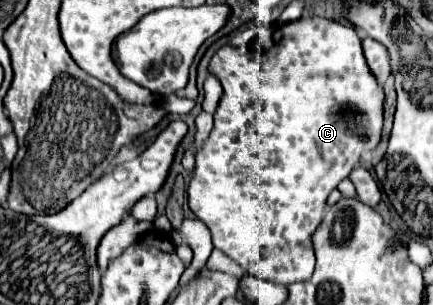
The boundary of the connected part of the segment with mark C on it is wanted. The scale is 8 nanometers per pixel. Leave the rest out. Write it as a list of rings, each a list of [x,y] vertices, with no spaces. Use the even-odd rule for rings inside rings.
[[[299,18],[295,22],[289,22],[281,28],[275,28],[271,34],[271,40],[265,44],[249,44],[245,48],[235,48],[235,46],[223,46],[221,50],[215,52],[211,66],[211,72],[215,72],[215,76],[219,78],[221,86],[223,86],[223,96],[219,100],[217,112],[213,114],[213,130],[207,136],[207,140],[203,142],[203,146],[199,148],[199,152],[195,152],[195,172],[189,184],[189,208],[191,212],[201,218],[201,222],[207,224],[213,244],[215,248],[219,248],[221,252],[225,252],[229,258],[233,258],[235,262],[241,262],[243,268],[267,282],[273,284],[293,284],[293,282],[303,282],[309,280],[315,268],[315,254],[313,254],[313,234],[317,230],[317,226],[321,224],[325,212],[327,212],[327,198],[331,194],[333,188],[337,188],[337,184],[349,176],[349,172],[353,170],[353,166],[359,162],[361,152],[365,150],[373,150],[379,144],[381,138],[381,126],[383,126],[383,86],[375,80],[375,76],[371,74],[363,50],[361,50],[361,40],[355,32],[355,28],[345,26],[341,22],[331,22],[325,18]]]

